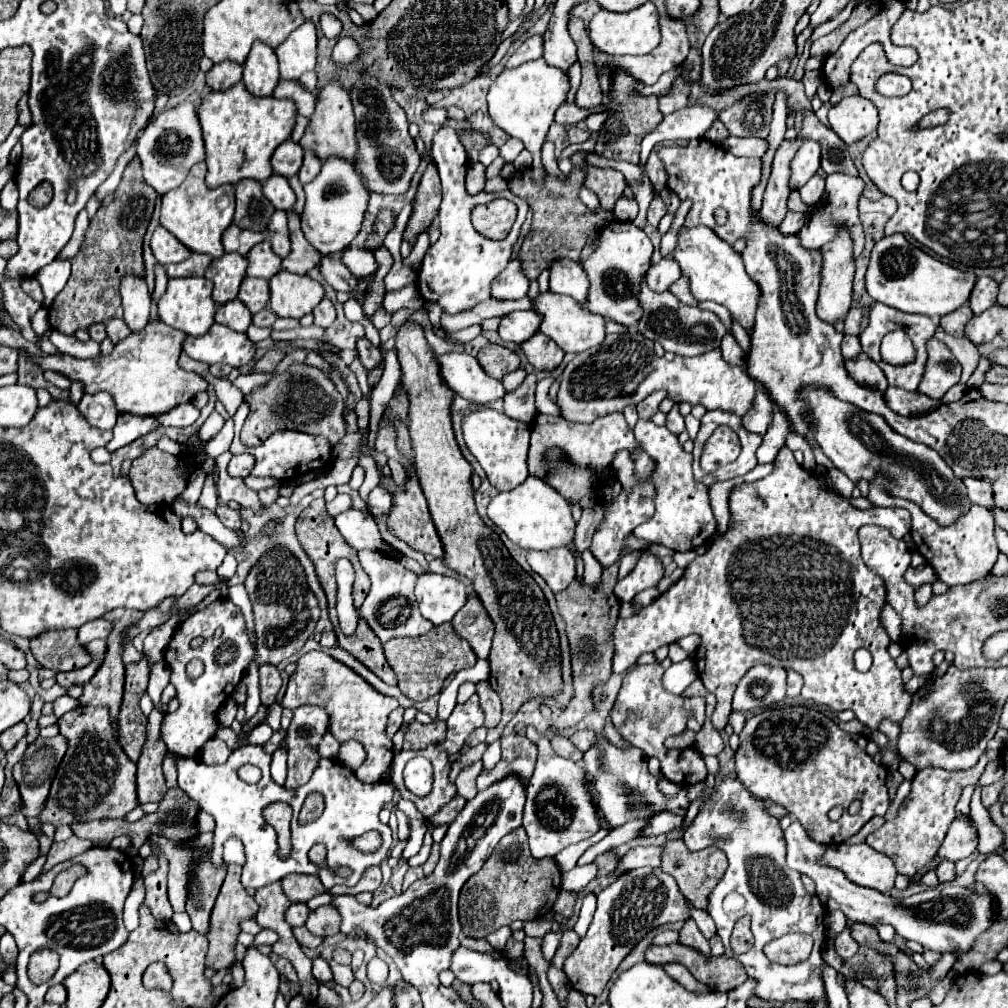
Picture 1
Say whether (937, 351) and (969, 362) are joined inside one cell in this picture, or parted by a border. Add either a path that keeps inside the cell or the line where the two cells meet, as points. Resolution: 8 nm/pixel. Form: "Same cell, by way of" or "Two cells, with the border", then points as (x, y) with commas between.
Two cells, with the border (934, 337), (950, 347), (952, 354), (954, 354), (960, 366), (962, 366), (961, 382)

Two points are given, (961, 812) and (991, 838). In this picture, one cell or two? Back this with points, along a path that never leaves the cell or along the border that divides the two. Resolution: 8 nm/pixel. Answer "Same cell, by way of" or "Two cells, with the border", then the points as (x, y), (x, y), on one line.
Two cells, with the border (970, 817), (971, 797), (976, 788)

